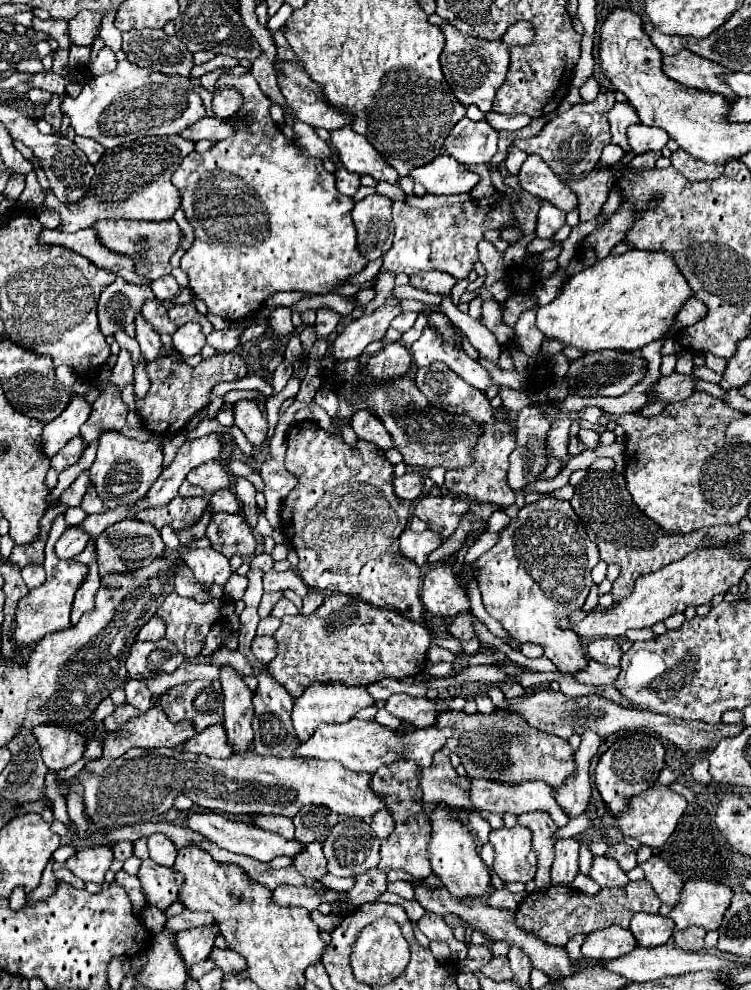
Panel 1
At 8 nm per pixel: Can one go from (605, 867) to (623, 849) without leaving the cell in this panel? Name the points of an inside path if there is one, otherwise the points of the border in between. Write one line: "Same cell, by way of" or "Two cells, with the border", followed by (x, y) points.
Two cells, with the border (605, 855), (607, 858), (612, 858), (614, 861), (617, 861), (617, 864), (621, 867), (621, 870), (623, 870), (623, 872), (626, 873)

